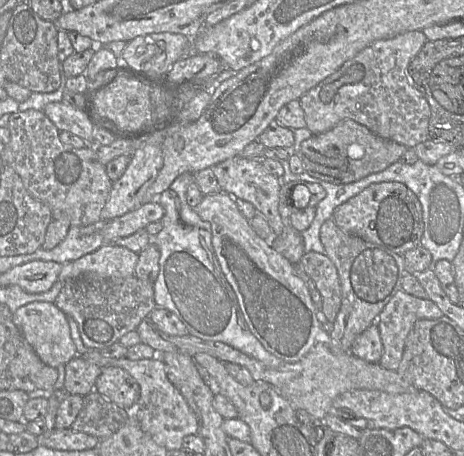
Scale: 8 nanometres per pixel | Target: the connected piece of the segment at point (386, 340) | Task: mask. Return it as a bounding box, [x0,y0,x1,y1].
[376,290,442,371]

